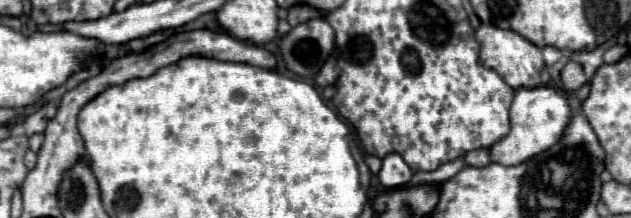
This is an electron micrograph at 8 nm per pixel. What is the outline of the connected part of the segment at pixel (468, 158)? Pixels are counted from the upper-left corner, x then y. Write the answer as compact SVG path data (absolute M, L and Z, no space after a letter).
M475 149L473 153L467 153L465 155L465 163L469 167L481 167L481 165L489 165L491 159L489 159L489 149Z

